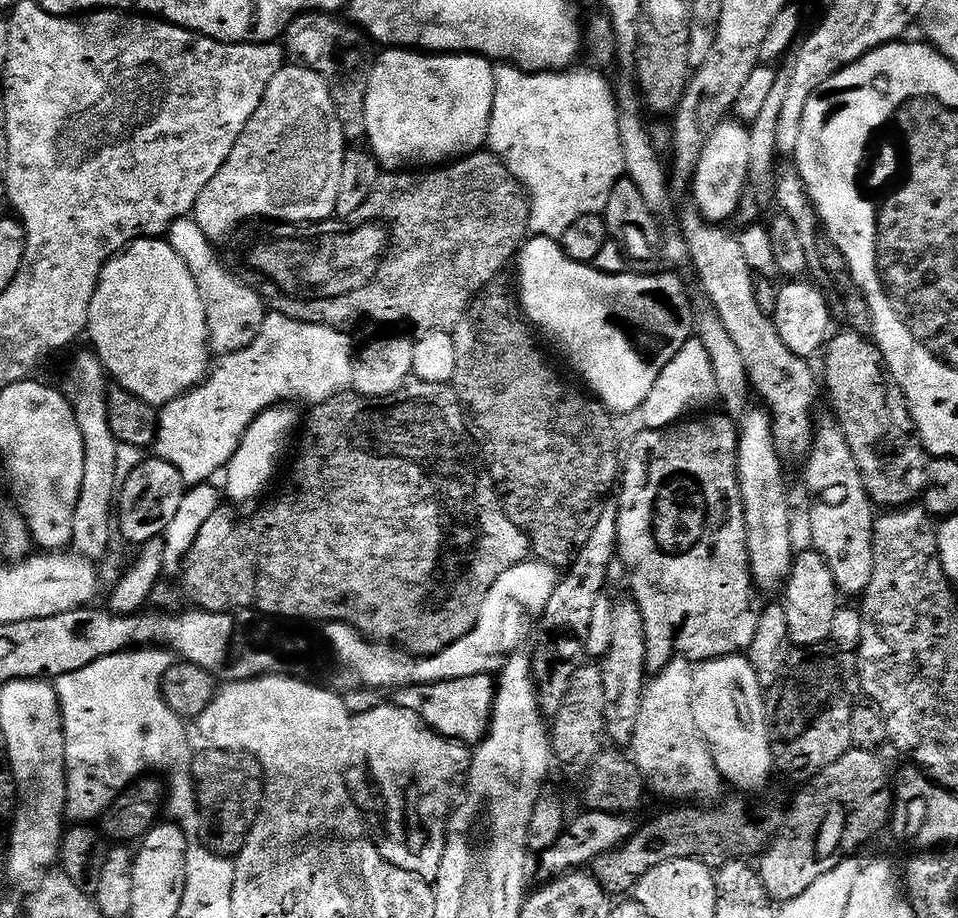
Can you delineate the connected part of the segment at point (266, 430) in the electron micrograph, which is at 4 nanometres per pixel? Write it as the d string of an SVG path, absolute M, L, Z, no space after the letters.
M286 404L269 408L257 417L256 421L246 430L234 458L230 458L226 469L228 476L228 496L231 503L248 504L256 500L268 488L268 483L276 476L276 467L288 448L288 439L296 428L296 414L293 407Z

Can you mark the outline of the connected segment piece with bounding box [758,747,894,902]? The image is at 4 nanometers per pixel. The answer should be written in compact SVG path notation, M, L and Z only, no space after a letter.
M853 747L851 752L842 754L842 758L838 758L838 762L834 762L830 766L826 766L826 770L822 770L814 777L814 779L796 796L796 801L792 804L792 809L788 812L788 817L783 817L782 827L777 831L773 841L764 849L758 860L758 871L762 882L766 886L768 895L775 898L777 901L783 902L793 900L798 894L806 894L806 890L810 890L810 886L814 886L814 882L818 882L818 878L822 878L822 874L830 874L830 870L834 870L834 866L838 866L846 858L852 858L857 855L860 844L864 844L867 840L872 840L880 831L889 827L892 819L892 810L894 807L894 784L893 781L888 781L888 768L884 765L882 755L875 751L864 752L862 749Z

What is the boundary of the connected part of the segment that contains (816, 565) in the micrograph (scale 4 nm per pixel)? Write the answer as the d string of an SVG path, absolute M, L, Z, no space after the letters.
M814 548L797 553L785 579L785 586L786 600L784 599L782 605L788 618L791 643L798 648L812 648L819 645L818 642L827 643L831 639L830 629L834 624L834 614L840 607L840 591L827 560Z

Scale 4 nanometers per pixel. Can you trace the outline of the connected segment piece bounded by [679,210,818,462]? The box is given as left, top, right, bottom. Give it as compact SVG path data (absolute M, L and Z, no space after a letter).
M695 210L681 214L680 228L690 264L692 260L700 275L700 284L712 303L711 311L720 317L726 334L730 334L730 338L734 338L740 346L751 387L768 403L766 411L771 416L778 452L785 461L803 461L814 447L812 407L816 404L817 373L816 376L812 373L812 364L807 359L796 357L784 343L768 344L768 336L772 338L777 335L775 322L767 311L764 313L760 309L760 300L752 285L754 273L746 262L739 239L723 232L723 227L709 224Z

